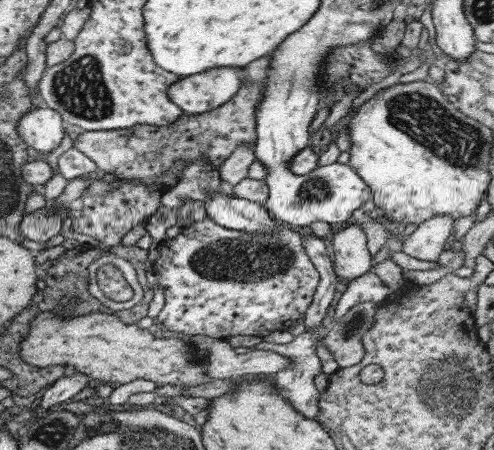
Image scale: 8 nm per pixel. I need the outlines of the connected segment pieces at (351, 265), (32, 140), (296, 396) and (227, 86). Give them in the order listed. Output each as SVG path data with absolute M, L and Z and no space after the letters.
M351 224L345 228L337 231L335 234L331 233L327 241L331 243L333 250L333 270L337 278L342 278L349 282L357 276L361 276L363 273L367 272L371 268L371 258L365 246L365 234L359 226Z
M39 104L30 107L27 114L17 120L19 137L30 149L37 153L55 150L63 140L62 118L55 110Z
M323 326L313 331L307 331L305 329L304 332L301 332L301 334L295 336L293 340L285 344L260 341L252 347L234 347L233 351L237 354L244 354L248 353L250 350L254 351L255 349L271 350L288 358L288 360L290 360L290 366L287 369L275 373L274 384L277 386L277 394L283 396L283 398L293 406L293 410L297 410L301 416L313 419L317 417L317 411L319 411L319 406L317 406L319 391L313 384L313 376L317 375L317 373L321 373L321 366L319 365L317 354L315 354L315 343L317 343L317 339L325 337L327 332L328 331Z
M217 68L180 77L165 89L168 100L183 113L199 114L228 102L243 83L243 68Z

